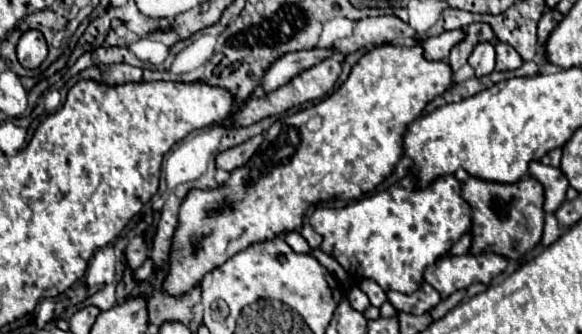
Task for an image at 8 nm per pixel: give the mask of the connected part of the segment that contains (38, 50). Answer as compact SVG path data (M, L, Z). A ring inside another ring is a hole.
M26 31L18 45L16 45L16 55L22 67L26 69L36 69L48 55L48 45L44 41L44 35L40 31Z

